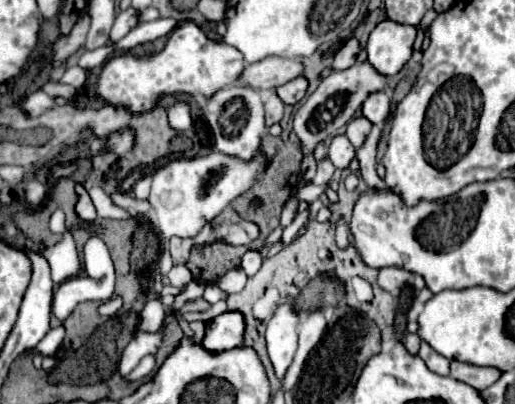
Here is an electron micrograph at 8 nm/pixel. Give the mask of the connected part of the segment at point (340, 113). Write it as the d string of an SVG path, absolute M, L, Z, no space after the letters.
M357 63L345 71L333 71L329 77L325 77L321 81L317 91L295 113L293 131L301 139L303 153L305 153L305 165L307 165L307 169L313 169L313 177L315 177L315 169L317 169L317 163L313 161L315 143L325 141L329 135L335 135L355 115L355 111L361 107L361 103L367 99L369 93L375 93L385 87L385 81L387 81L387 77L379 75L369 63Z

